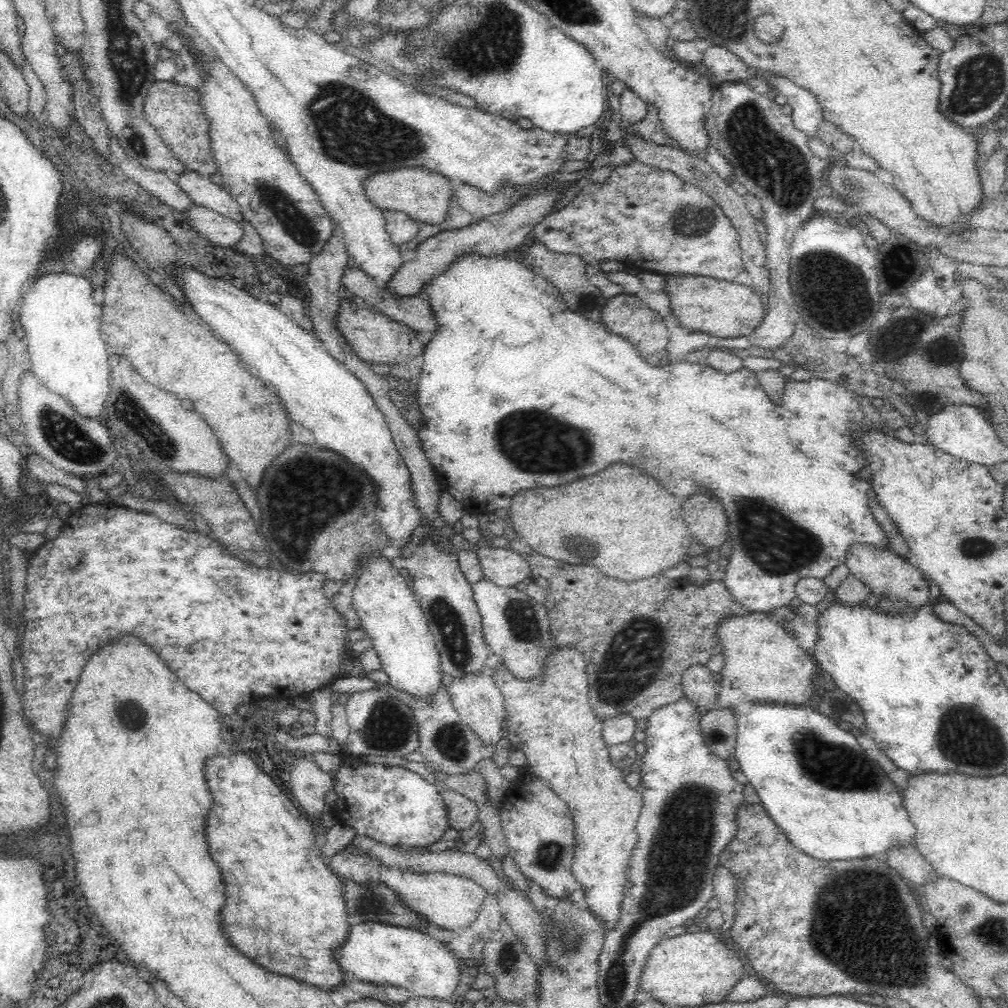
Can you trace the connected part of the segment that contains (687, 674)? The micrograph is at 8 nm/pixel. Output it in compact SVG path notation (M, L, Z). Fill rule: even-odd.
M692 664L683 672L681 685L686 697L702 714L718 706L718 683L714 673L704 664Z

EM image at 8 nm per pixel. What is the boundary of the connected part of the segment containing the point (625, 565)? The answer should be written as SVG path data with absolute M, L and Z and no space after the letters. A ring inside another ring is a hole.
M614 464L594 476L590 476L590 482L584 478L580 480L574 480L570 484L564 484L564 486L558 487L537 487L526 491L519 491L514 494L511 501L511 506L508 508L508 515L510 527L512 527L512 532L517 534L517 538L524 539L528 542L528 546L531 546L535 553L540 553L542 556L548 558L556 558L560 562L572 564L572 565L594 565L599 566L599 570L609 577L616 577L624 581L640 580L644 578L650 578L651 576L661 573L663 570L668 570L674 568L678 563L683 563L688 557L690 551L690 546L694 544L693 534L689 531L686 525L683 514L680 514L680 502L670 494L666 492L656 480L652 480L650 476L642 474L638 468L632 468L632 466L624 466L624 464ZM610 554L610 568L606 566L600 566L606 556Z

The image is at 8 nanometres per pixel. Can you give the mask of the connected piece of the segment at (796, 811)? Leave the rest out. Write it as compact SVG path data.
M754 704L737 712L736 722L738 736L735 751L732 754L732 763L748 777L770 818L782 828L788 840L796 848L800 848L802 852L806 852L808 856L812 856L816 860L854 860L854 858L864 858L864 856L883 858L885 852L890 849L915 846L915 826L909 819L908 811L903 803L902 792L898 791L894 782L890 782L884 776L884 769L878 766L876 760L868 756L860 743L856 741L856 737L849 731L838 727L830 716L823 715L818 709L814 711L804 705Z

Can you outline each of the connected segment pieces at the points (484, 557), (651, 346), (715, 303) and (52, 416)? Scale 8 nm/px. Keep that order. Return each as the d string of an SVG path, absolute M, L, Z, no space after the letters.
M483 541L474 550L478 555L484 579L498 587L521 587L522 581L534 574L526 558L511 549L492 548Z
M622 292L613 296L602 309L601 322L608 331L630 341L630 344L638 349L640 356L648 364L658 367L670 364L671 357L666 351L670 334L666 324L664 324L664 317L657 311L650 309L637 295Z
M677 273L665 275L671 308L681 326L691 331L706 332L718 338L751 337L765 315L765 297L756 290L733 281L713 279L708 276L690 276Z
M32 370L21 376L17 395L22 429L26 432L27 441L43 459L72 474L107 474L112 471L112 466L117 461L117 451L111 435L112 430L103 418L87 418L78 414L68 400L39 382Z

